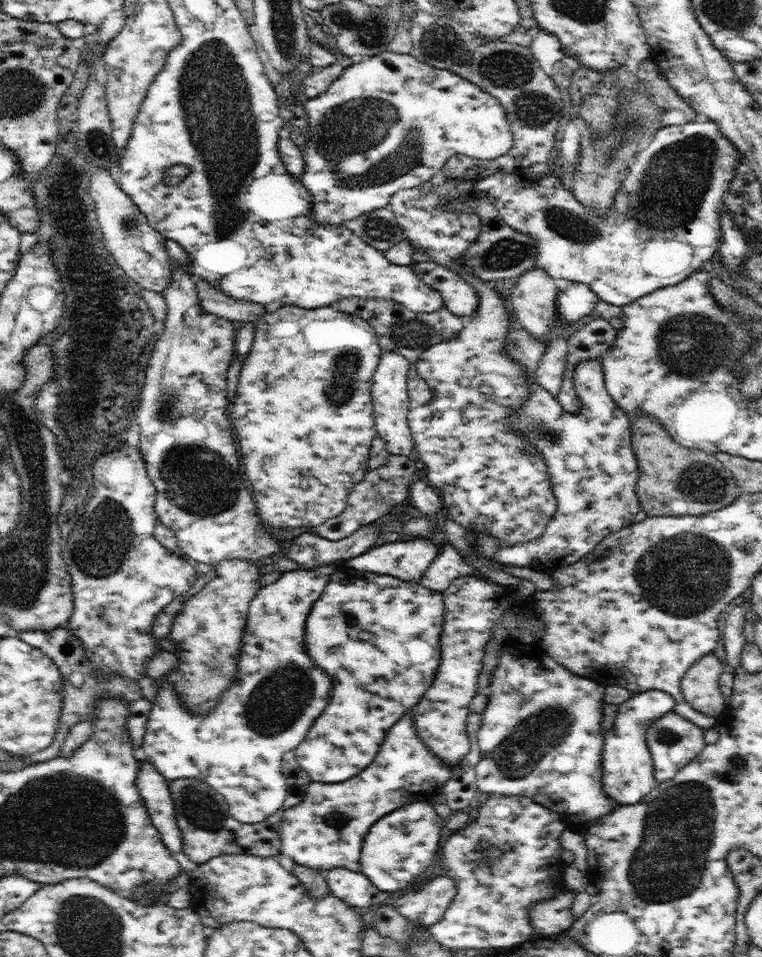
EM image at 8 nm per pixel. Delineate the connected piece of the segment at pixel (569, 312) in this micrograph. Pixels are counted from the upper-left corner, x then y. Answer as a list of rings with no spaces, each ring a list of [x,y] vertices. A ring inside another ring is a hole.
[[[572,282],[563,290],[558,290],[556,307],[562,323],[585,321],[599,300],[596,292],[584,282]]]

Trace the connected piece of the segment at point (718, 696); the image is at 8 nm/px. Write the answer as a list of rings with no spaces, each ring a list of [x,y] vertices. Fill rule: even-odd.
[[[713,653],[692,664],[681,678],[681,691],[686,702],[702,715],[717,718],[726,702],[718,680],[726,670]]]

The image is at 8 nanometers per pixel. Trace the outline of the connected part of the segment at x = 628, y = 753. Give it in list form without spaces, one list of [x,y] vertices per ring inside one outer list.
[[[656,689],[640,692],[619,704],[618,716],[614,726],[606,731],[602,747],[602,792],[616,804],[636,804],[658,785],[654,778],[652,754],[646,742],[646,730],[651,722],[674,710],[675,706],[671,694]]]

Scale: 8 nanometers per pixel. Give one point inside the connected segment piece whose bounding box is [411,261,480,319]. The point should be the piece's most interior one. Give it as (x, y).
(460, 298)

